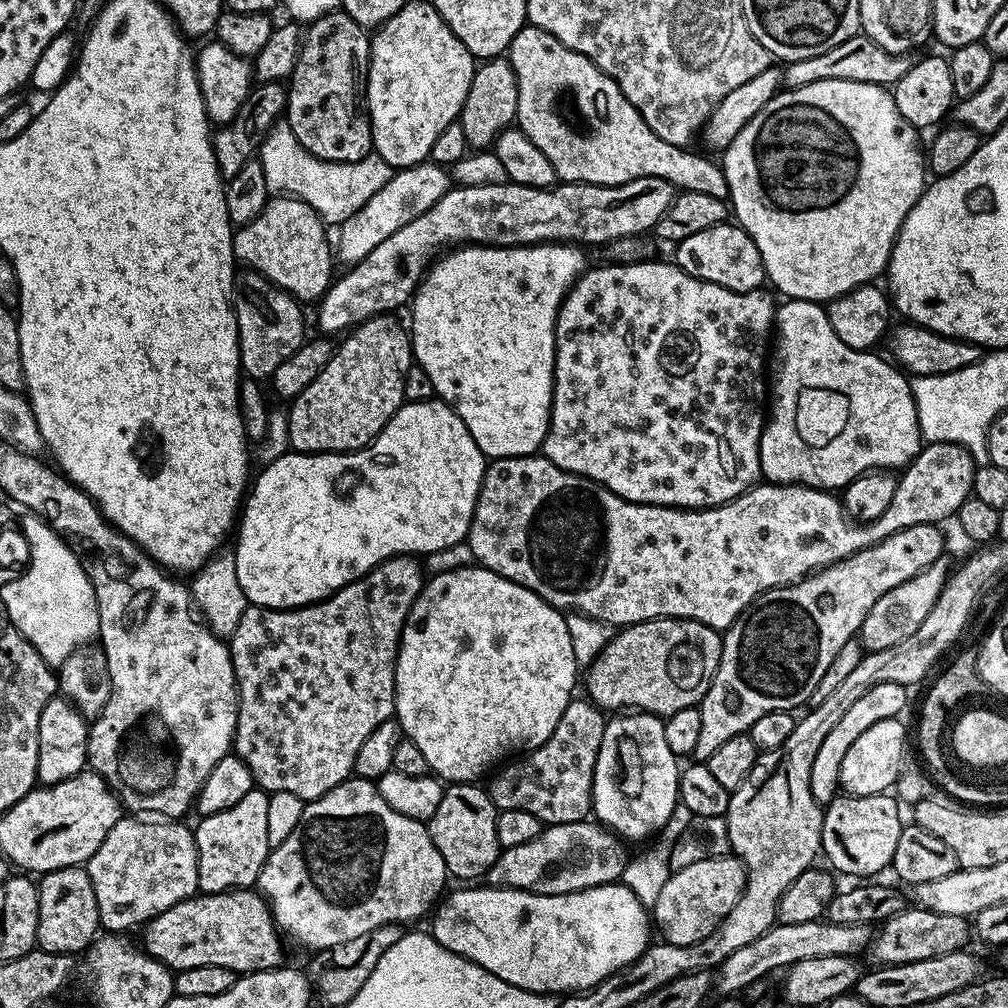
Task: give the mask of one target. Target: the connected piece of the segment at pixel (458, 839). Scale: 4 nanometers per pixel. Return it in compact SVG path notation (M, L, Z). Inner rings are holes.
M449 783L444 790L442 802L438 802L438 810L426 821L428 833L438 846L438 854L442 854L442 862L446 862L449 877L460 879L460 882L476 882L487 877L490 866L502 851L498 842L498 826L496 825L497 808L488 797L487 791L475 783Z

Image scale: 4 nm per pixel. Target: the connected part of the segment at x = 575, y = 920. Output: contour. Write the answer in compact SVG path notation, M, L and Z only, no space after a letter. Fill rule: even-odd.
M623 882L603 884L602 886L587 888L581 892L558 894L557 896L530 894L529 892L514 890L513 888L476 887L480 886L460 886L457 892L450 893L451 891L449 891L447 895L435 905L434 913L436 912L436 917L432 920L430 934L439 944L446 946L446 950L466 957L470 962L482 966L490 974L502 978L502 982L510 982L510 986L518 986L527 992L543 992L545 994L575 994L577 992L586 992L588 989L593 988L598 982L602 982L610 974L614 974L618 970L622 970L630 962L634 962L648 949L650 943L650 937L648 937L648 924L650 928L649 909L644 908L642 902L638 902L634 890L627 888Z

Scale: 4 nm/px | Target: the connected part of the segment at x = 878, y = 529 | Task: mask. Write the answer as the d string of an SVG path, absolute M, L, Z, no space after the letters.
M950 442L925 443L911 464L899 473L894 498L890 502L890 506L886 506L886 510L877 520L857 522L848 519L843 503L837 497L835 500L832 497L835 495L831 491L822 488L808 488L804 484L760 482L749 488L747 492L743 492L738 498L734 498L725 504L719 504L717 508L667 508L666 506L630 502L626 498L614 494L609 488L603 488L601 484L586 479L585 476L579 476L554 466L554 462L550 462L542 454L507 456L501 460L493 459L485 467L478 502L474 506L474 514L466 542L472 551L473 561L479 567L488 568L491 572L496 572L502 578L506 578L515 584L524 585L531 592L540 595L546 603L554 608L561 610L575 609L579 615L590 616L593 620L601 621L609 626L627 626L629 624L641 624L644 620L675 618L678 620L697 620L711 628L727 630L753 600L758 599L762 593L769 592L771 588L778 588L782 584L792 584L795 580L801 580L802 577L810 575L818 568L830 566L866 546L874 546L878 542L882 542L882 538L886 538L898 530L906 530L906 526L918 526L919 524L940 526L943 525L943 520L948 520L951 516L953 519L959 513L962 502L966 502L972 495L972 483L977 467L976 461L972 459L972 456L961 444L951 444Z

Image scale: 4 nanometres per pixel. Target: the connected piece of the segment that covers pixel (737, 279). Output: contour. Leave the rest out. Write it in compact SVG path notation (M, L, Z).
M725 222L699 234L690 234L690 238L679 241L675 248L674 263L699 280L714 282L731 292L754 292L765 283L762 254L758 254L754 238L735 223Z

